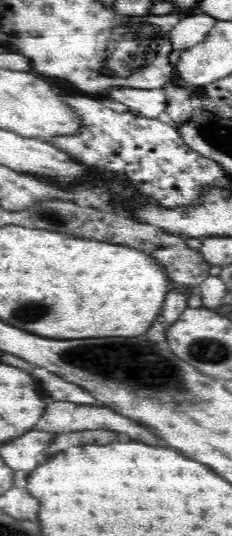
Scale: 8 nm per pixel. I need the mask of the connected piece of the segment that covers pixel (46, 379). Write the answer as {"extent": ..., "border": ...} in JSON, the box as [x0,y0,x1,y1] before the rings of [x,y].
{"extent":[32,367,96,405],"border":[[[36,367],[32,375],[42,383],[42,389],[50,395],[52,401],[68,401],[76,405],[94,405],[96,401],[88,391],[82,391],[82,387],[66,383],[64,379],[58,379],[58,375],[52,375],[40,367]]]}

